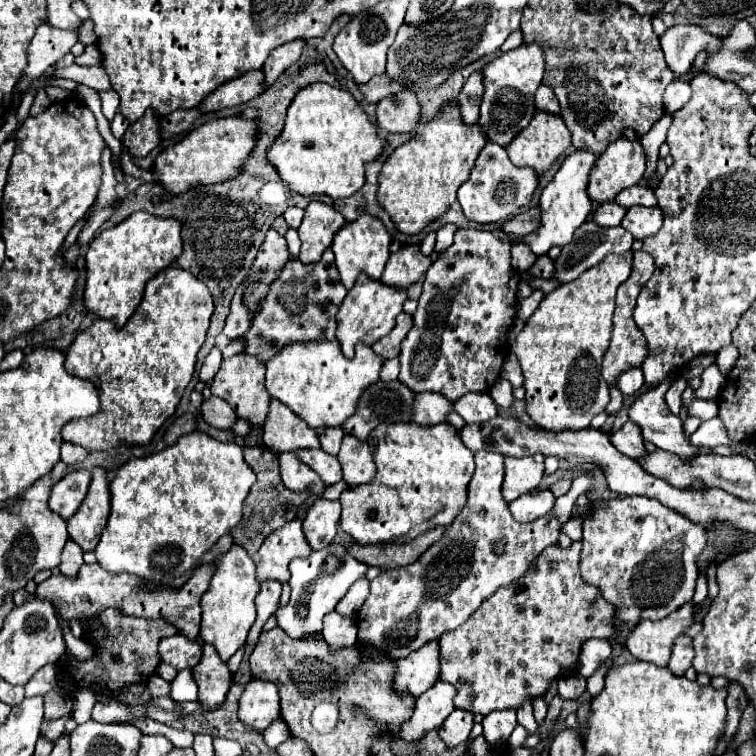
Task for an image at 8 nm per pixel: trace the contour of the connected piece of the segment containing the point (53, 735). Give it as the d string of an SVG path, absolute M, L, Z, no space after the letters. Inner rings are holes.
M61 717L61 719L55 719L55 721L49 721L45 727L43 727L43 735L47 741L55 741L59 735L61 735L61 729L65 725L65 721L69 721L71 717Z

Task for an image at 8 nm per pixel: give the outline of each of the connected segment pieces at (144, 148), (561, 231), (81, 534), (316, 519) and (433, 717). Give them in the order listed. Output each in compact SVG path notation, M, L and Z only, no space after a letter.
M147 111L143 119L131 123L121 139L129 155L145 157L151 149L159 145L159 117L153 111Z
M575 151L571 153L563 165L559 167L559 171L555 173L553 181L547 183L547 187L543 189L541 193L541 201L539 201L539 207L541 207L541 227L527 235L527 237L516 240L515 238L509 238L511 244L515 244L518 241L527 243L535 255L547 255L551 247L565 247L567 243L571 243L573 239L573 233L583 225L583 221L589 217L591 213L591 199L587 195L587 177L589 177L589 171L591 167L595 165L595 155L591 151Z
M95 467L87 499L83 501L79 511L67 521L69 539L75 541L83 551L93 551L97 547L99 535L103 533L109 519L109 505L111 495L107 471Z
M323 497L315 499L311 505L305 521L303 521L303 533L307 543L313 551L319 551L337 535L339 529L339 515L341 515L341 503L339 501L327 501Z
M437 681L429 691L425 691L419 701L415 701L415 711L407 723L403 723L403 729L399 731L399 739L403 741L419 741L425 737L429 731L439 729L447 715L455 709L453 707L453 697L455 697L455 687L449 683Z

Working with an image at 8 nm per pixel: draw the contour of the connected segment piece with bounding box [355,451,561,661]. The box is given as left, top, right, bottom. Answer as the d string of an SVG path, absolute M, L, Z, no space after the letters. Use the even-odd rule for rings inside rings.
M489 451L475 453L477 469L469 483L469 501L453 519L453 523L447 527L447 535L435 541L415 563L399 569L387 569L385 573L381 573L377 579L371 581L371 593L365 599L361 611L355 615L355 623L359 629L357 643L363 647L361 651L363 657L371 657L371 651L375 649L383 651L391 661L397 661L421 649L425 643L439 639L445 631L459 627L479 607L479 603L483 603L483 599L487 599L499 587L507 587L513 581L517 581L539 557L539 553L559 539L561 525L553 509L531 523L519 523L513 519L501 495L501 483L505 471L503 459L505 459L503 455Z

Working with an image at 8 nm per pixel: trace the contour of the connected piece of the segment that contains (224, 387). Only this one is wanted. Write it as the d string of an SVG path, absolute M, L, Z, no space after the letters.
M239 353L229 359L223 359L223 363L211 383L211 393L221 397L223 401L227 401L239 419L247 419L251 429L263 427L263 423L267 419L267 411L269 411L269 393L265 389L265 365L259 363L259 359L255 359L247 353Z

